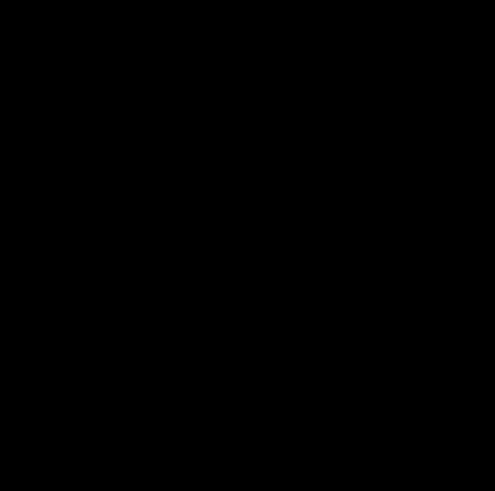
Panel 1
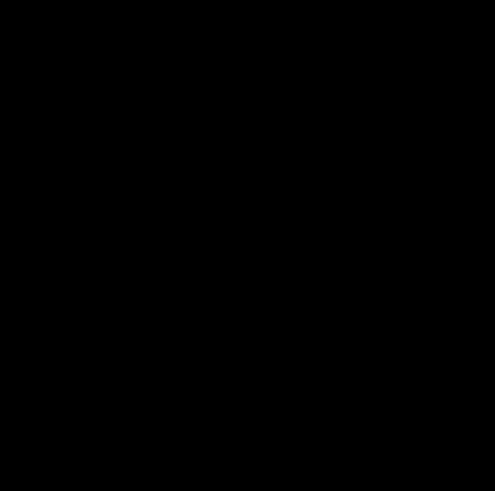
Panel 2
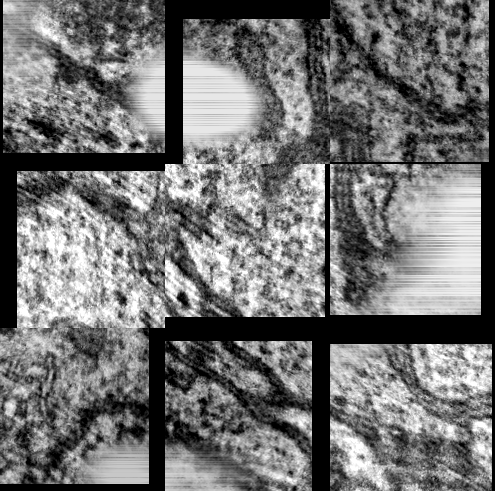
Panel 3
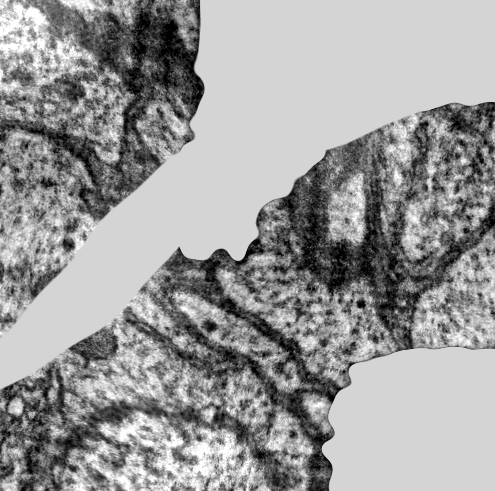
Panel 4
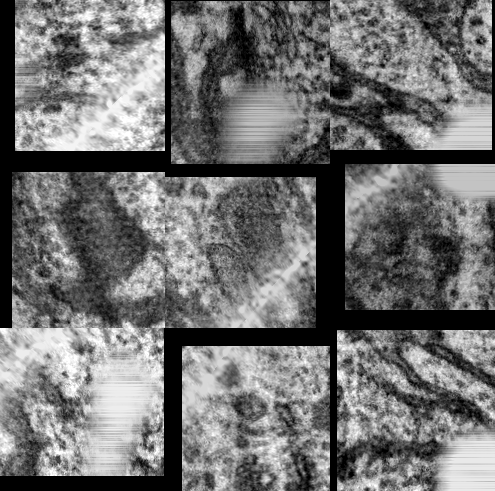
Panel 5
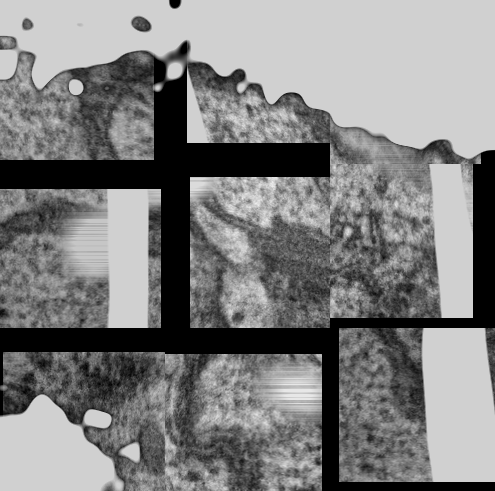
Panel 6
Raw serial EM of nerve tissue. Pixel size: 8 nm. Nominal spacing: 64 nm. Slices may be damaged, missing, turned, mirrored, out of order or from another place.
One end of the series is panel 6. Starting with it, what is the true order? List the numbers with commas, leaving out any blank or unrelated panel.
6, 3, 4, 5

